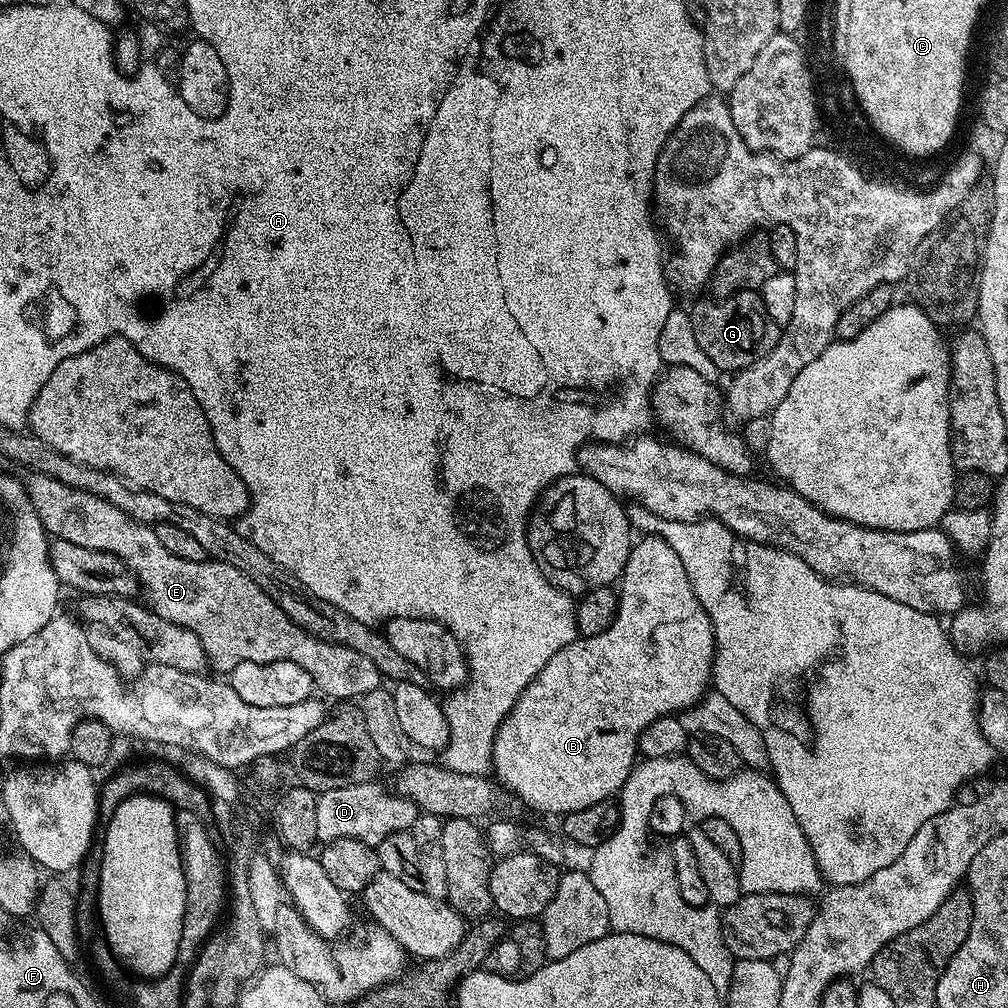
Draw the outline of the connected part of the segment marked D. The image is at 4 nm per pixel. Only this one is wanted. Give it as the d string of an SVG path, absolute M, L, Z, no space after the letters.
M375 780L357 786L326 790L316 797L318 802L318 841L327 842L338 838L356 838L376 847L392 833L411 831L420 815L412 800L401 796L390 798L387 790Z

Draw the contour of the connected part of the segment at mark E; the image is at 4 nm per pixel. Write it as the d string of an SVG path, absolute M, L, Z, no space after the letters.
M28 472L25 477L22 480L23 486L30 494L49 537L78 542L78 546L90 546L94 550L106 550L122 558L122 562L130 566L136 581L140 583L147 607L170 622L178 622L178 626L186 626L186 630L194 630L194 634L198 634L198 642L202 642L206 650L209 665L213 669L216 667L220 674L232 672L234 666L241 662L294 662L302 666L306 674L310 674L313 685L319 691L321 688L329 701L344 700L340 702L355 701L352 700L355 696L356 699L363 698L370 694L370 690L381 687L382 677L378 666L374 666L366 654L358 654L358 650L350 650L350 646L345 644L331 644L322 638L314 638L314 634L302 630L302 626L295 624L284 613L282 606L274 602L274 598L270 598L270 594L266 594L266 590L262 590L258 582L254 582L242 570L211 558L202 561L180 558L162 546L155 527L138 522L130 514L118 510L118 506L81 488L66 486L58 482L58 478L50 478L41 472Z

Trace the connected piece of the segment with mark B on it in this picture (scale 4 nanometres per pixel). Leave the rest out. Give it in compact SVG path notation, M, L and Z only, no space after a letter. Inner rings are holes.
M644 534L633 543L630 558L626 558L624 573L618 581L618 592L620 597L616 606L616 616L610 622L610 626L602 630L602 634L577 638L574 643L558 648L554 658L550 658L546 666L542 666L542 670L530 682L530 686L526 686L526 690L520 692L518 702L514 702L510 714L502 722L494 738L491 771L495 779L515 799L517 796L526 807L535 808L538 812L544 812L547 808L557 814L586 810L586 806L594 806L594 802L613 799L626 782L628 774L632 772L633 765L637 763L639 736L642 732L656 719L673 713L679 714L686 706L698 703L712 684L711 670L716 653L712 619L702 606L702 602L698 602L698 594L694 594L694 586L690 586L690 578L686 574L686 566L682 566L682 558L678 558L678 554L660 536Z

